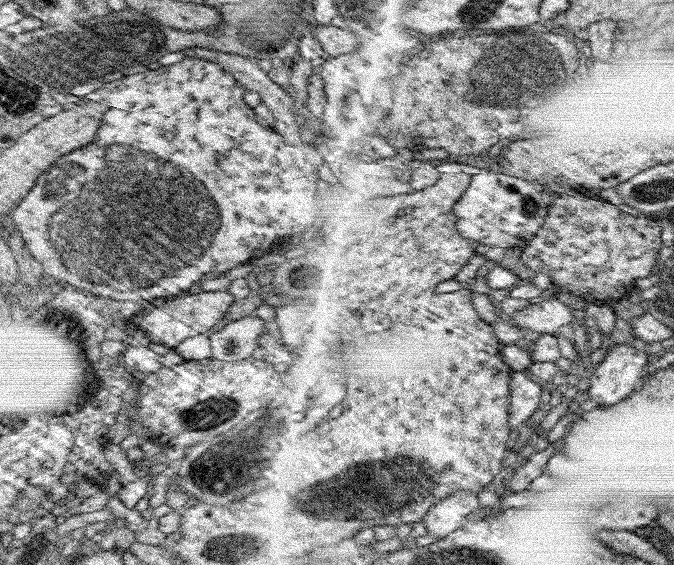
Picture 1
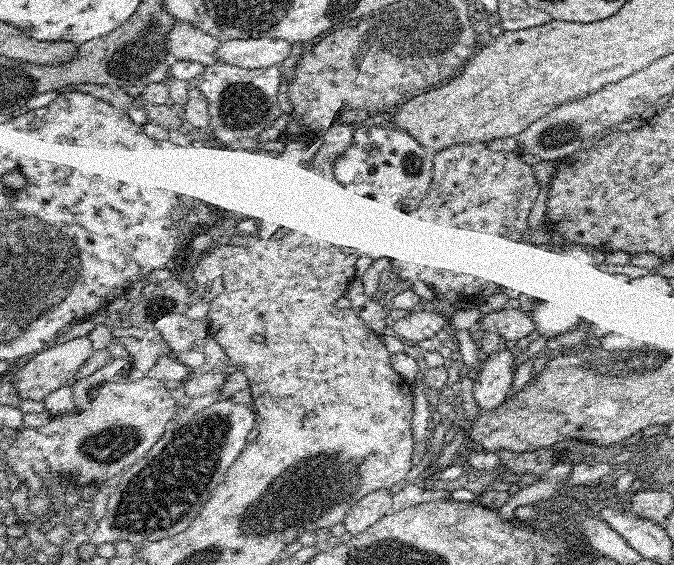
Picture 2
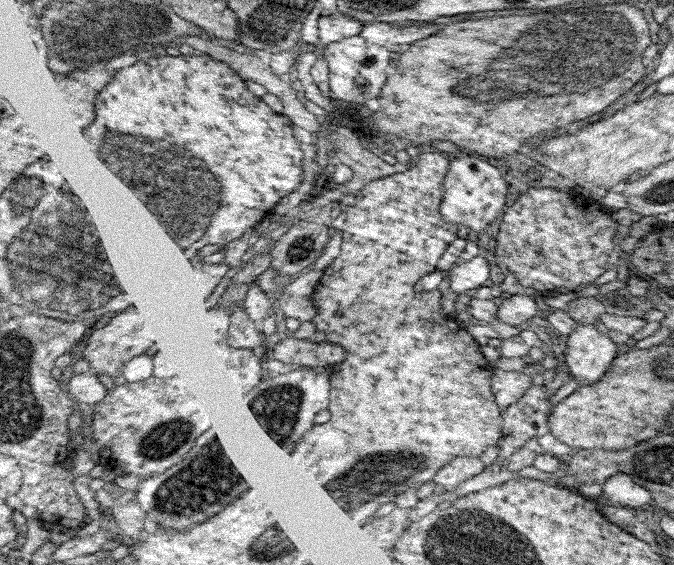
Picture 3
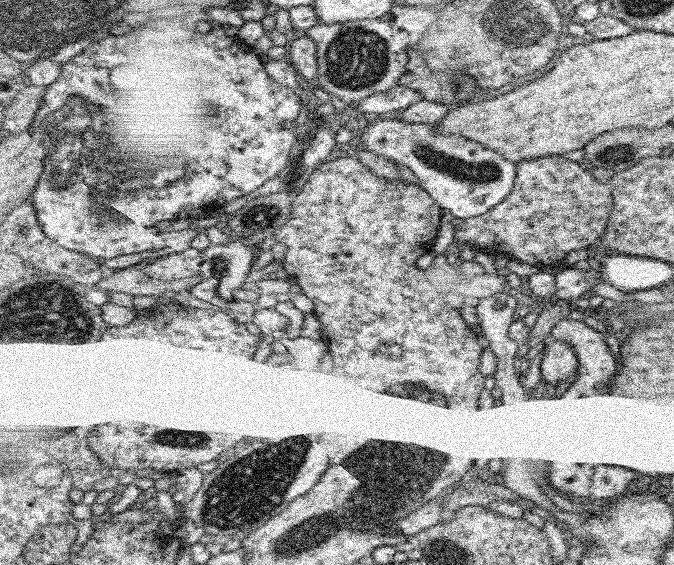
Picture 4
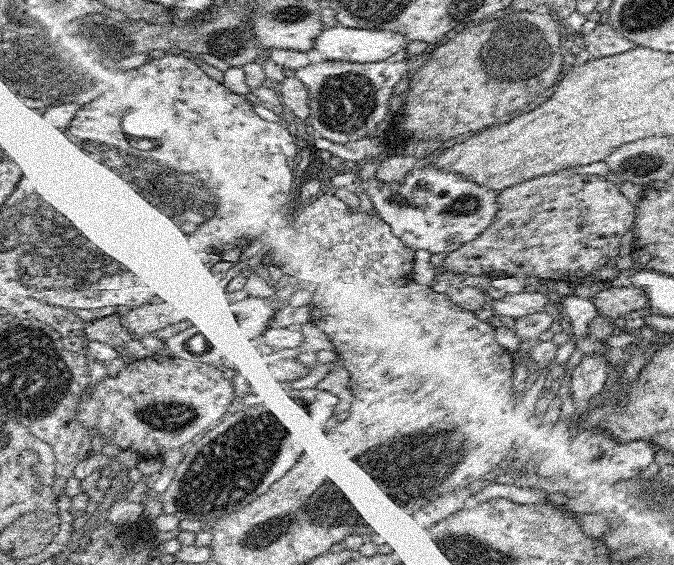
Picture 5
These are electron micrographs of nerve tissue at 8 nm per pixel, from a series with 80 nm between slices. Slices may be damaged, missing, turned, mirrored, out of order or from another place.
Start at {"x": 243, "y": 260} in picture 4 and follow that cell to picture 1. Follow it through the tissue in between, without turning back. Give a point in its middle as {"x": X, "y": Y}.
{"x": 237, "y": 342}

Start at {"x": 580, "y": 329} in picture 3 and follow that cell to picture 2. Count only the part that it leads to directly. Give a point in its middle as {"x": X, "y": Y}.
{"x": 491, "y": 389}

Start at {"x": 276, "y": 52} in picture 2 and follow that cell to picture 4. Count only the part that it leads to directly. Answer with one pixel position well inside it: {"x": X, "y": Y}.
{"x": 346, "y": 1}

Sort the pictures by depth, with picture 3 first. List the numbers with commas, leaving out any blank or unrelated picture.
3, 1, 2, 5, 4

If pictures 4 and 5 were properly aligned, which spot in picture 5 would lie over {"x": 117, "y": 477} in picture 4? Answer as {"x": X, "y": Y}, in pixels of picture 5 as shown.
{"x": 97, "y": 463}

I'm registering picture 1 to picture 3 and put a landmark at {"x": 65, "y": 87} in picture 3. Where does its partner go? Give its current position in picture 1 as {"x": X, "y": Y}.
{"x": 73, "y": 114}

